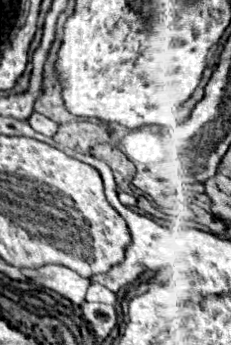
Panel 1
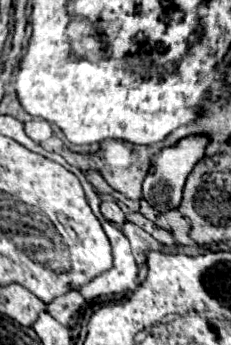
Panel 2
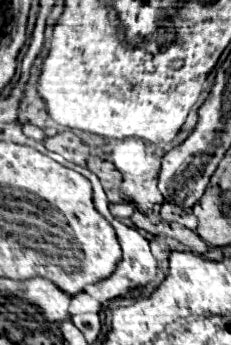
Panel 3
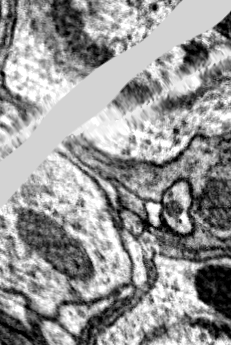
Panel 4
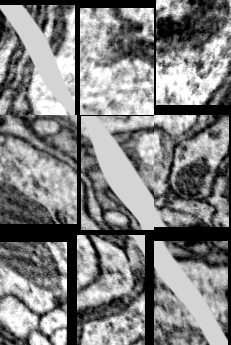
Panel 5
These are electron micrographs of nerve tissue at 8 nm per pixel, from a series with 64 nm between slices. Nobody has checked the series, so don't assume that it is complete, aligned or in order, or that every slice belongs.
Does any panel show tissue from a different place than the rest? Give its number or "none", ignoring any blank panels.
none

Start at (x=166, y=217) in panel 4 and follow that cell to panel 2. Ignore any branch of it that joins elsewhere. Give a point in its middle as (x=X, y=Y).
(x=163, y=188)

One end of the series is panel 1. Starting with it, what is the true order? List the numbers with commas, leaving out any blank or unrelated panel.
1, 3, 5, 2, 4

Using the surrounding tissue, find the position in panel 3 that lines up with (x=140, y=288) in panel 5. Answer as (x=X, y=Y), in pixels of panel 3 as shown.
(x=159, y=278)

